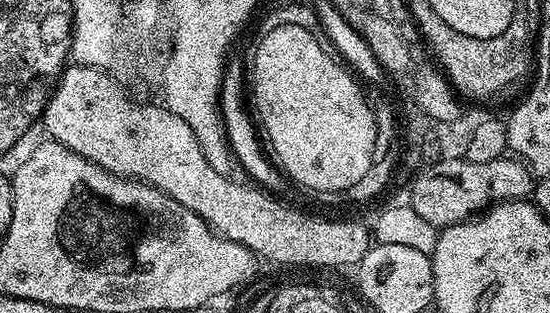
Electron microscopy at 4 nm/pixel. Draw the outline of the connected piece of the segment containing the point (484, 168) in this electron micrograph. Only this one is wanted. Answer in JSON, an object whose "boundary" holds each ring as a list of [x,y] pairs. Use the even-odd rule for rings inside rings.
{"boundary":[[[512,154],[495,158],[495,162],[471,162],[460,158],[438,160],[430,165],[429,169],[426,167],[416,173],[411,203],[415,214],[427,218],[431,227],[438,230],[470,219],[503,200],[529,200],[533,195],[534,172],[524,160]]]}

